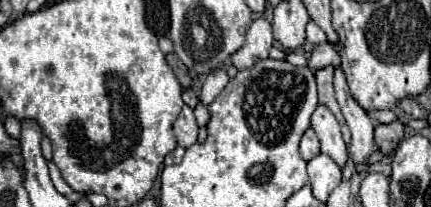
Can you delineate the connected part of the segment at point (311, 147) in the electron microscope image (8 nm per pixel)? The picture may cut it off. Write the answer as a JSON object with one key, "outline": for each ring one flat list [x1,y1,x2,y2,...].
{"outline":[[311,128,305,130,305,134,301,138,301,148,299,150,301,150,301,156,305,160,311,160,313,156,319,154,319,140,317,140,317,136,315,136,315,132]]}

